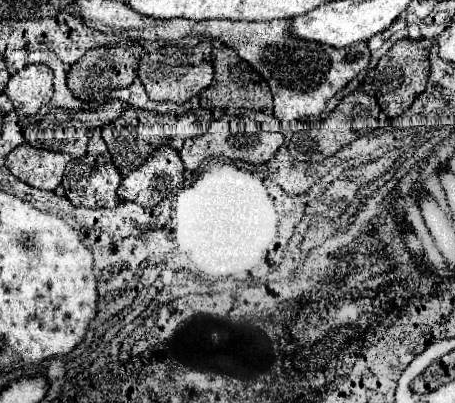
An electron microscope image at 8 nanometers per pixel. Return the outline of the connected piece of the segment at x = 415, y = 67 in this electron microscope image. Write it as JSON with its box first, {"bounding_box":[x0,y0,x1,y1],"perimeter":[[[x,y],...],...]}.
{"bounding_box":[362,40,432,118],"perimeter":[[[398,40],[386,52],[386,56],[380,58],[376,68],[368,70],[368,74],[362,82],[362,88],[366,94],[370,94],[378,100],[382,112],[388,118],[402,116],[404,110],[408,110],[412,106],[416,96],[420,96],[424,92],[428,74],[430,74],[430,60],[428,60],[430,48],[432,48],[430,40]]]}

